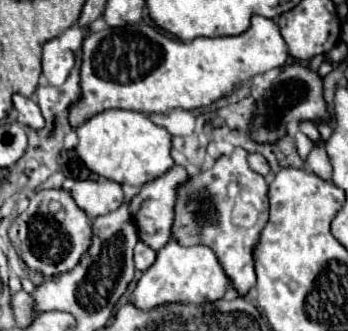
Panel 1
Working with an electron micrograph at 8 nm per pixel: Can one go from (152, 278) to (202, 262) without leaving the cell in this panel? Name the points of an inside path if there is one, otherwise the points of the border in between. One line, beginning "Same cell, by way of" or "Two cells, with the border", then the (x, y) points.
Same cell, by way of (186, 274), (193, 262)

